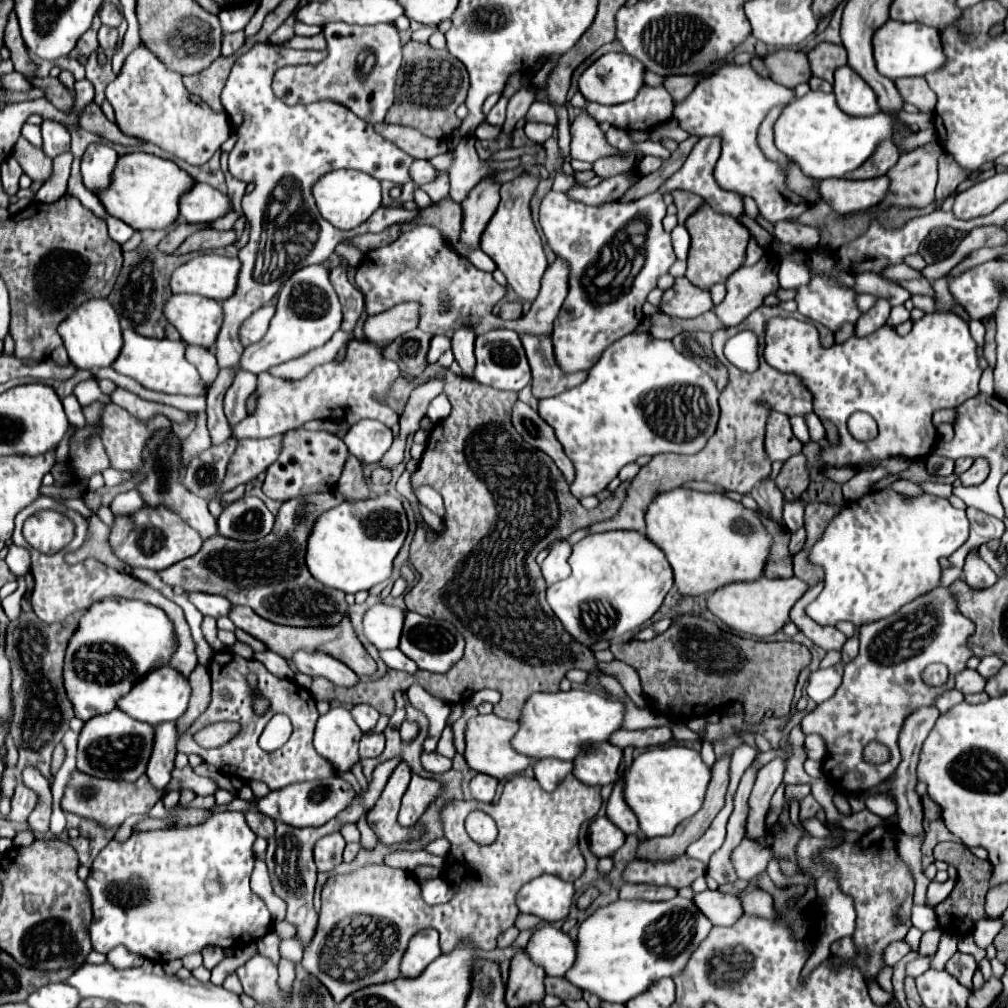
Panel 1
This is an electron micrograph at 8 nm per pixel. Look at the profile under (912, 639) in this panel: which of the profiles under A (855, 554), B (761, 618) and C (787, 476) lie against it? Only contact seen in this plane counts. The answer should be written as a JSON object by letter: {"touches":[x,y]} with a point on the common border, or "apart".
{"A":{"touches":[898,609]},"B":"apart","C":"apart"}

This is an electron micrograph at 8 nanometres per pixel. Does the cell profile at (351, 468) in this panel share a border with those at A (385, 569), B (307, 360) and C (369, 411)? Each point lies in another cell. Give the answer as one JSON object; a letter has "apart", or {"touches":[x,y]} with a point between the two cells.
{"A":{"touches":[359,499]},"B":"apart","C":"apart"}

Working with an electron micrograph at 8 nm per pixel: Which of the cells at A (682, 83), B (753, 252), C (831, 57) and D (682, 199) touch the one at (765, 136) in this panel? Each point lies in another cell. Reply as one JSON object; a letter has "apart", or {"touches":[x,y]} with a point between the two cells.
{"A":"apart","B":"apart","C":"apart","D":"apart"}

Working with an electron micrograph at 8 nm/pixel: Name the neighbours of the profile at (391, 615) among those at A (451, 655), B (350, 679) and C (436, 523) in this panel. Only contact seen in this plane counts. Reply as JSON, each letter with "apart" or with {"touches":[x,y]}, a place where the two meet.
{"A":{"touches":[402,628]},"B":"apart","C":"apart"}

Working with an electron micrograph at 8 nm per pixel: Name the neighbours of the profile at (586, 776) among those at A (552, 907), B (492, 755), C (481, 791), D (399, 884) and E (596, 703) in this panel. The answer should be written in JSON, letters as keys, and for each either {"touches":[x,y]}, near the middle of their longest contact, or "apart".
{"A":"apart","B":"apart","C":"apart","D":{"touches":[583,782]},"E":{"touches":[590,747]}}

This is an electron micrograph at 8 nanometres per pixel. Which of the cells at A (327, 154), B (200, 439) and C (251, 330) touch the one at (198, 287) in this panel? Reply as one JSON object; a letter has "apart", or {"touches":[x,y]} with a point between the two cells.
{"A":{"touches":[237,280]},"B":"apart","C":"apart"}

